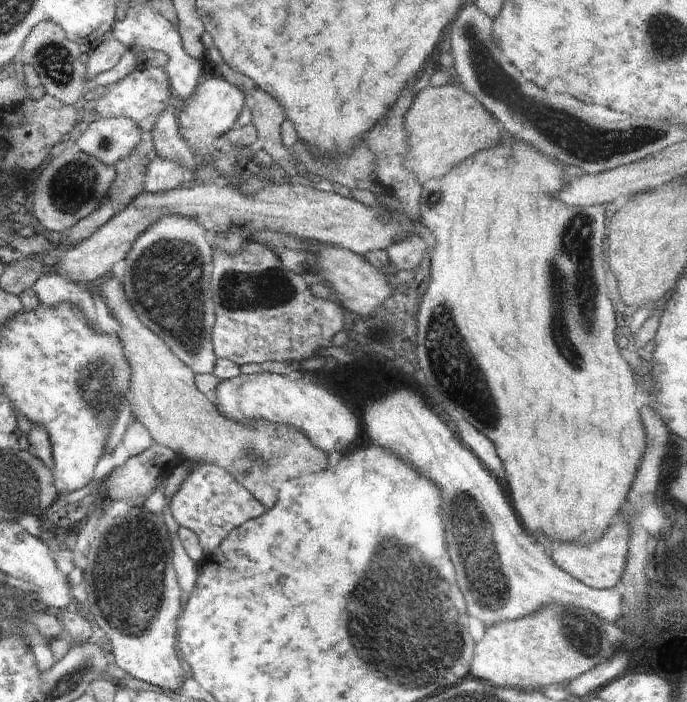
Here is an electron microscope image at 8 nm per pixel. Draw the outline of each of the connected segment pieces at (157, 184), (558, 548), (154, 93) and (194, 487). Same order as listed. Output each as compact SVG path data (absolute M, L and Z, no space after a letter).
M156 157L149 162L145 174L145 190L148 193L166 192L183 182L185 168L173 160Z
M616 522L606 530L606 534L594 542L588 544L576 544L576 542L558 542L552 540L552 560L558 568L562 568L566 574L579 580L592 588L612 589L619 587L626 557L627 542L629 541L629 526L624 522Z
M141 66L126 75L123 79L106 86L105 95L97 99L90 107L94 107L103 118L128 117L133 120L142 134L149 134L154 126L154 121L171 103L176 103L167 77L166 69Z
M200 463L190 469L185 481L182 481L171 496L169 506L174 516L173 520L180 527L189 528L198 535L206 558L210 552L217 549L230 531L266 512L264 505L258 502L249 490L238 484L228 471L208 463Z

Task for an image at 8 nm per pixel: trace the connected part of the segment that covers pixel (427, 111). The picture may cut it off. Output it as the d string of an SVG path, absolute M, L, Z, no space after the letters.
M452 81L444 86L433 87L428 85L418 92L410 105L410 108L403 116L403 127L407 138L407 155L405 166L413 171L417 179L423 184L428 179L440 178L446 172L450 172L460 160L468 158L476 150L486 150L494 146L500 138L499 126L495 118L476 100L468 94L460 84Z

